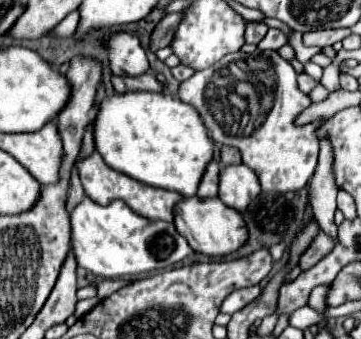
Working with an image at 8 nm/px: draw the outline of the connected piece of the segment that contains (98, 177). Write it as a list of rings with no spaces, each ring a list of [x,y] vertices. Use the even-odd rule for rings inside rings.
[[[92,153],[90,157],[82,159],[78,163],[78,173],[80,173],[80,179],[82,179],[82,185],[84,185],[84,191],[86,195],[100,203],[100,205],[108,205],[110,201],[114,199],[122,199],[134,213],[150,219],[150,221],[166,221],[166,223],[172,223],[174,219],[174,205],[178,201],[182,201],[182,195],[176,193],[176,191],[166,191],[166,189],[156,189],[156,187],[150,187],[150,185],[144,185],[136,179],[130,179],[128,175],[122,175],[114,169],[110,169],[104,161],[102,161],[102,155],[100,153]]]

